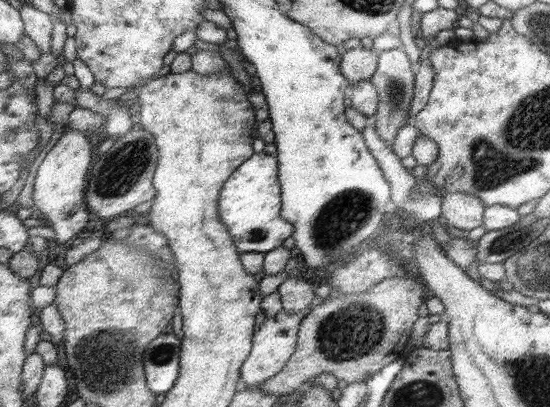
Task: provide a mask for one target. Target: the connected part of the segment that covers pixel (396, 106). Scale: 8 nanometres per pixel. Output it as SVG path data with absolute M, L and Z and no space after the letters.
M401 46L380 53L379 68L377 74L369 80L375 84L380 95L378 112L375 115L377 129L388 144L393 145L397 131L409 123L410 109L415 95L416 75L413 73L411 59Z

